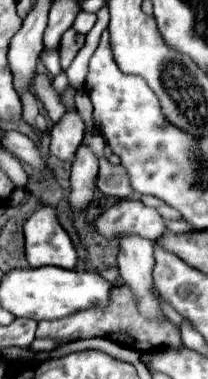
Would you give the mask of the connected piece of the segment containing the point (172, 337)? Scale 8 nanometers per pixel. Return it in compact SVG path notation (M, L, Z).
M118 285L112 289L112 303L104 311L80 311L80 315L72 315L72 319L56 319L52 323L40 321L36 329L38 339L52 339L56 343L72 343L78 339L90 339L90 337L104 337L110 341L116 341L120 345L126 345L136 351L152 351L152 349L182 349L180 331L170 321L148 321L136 311L136 301L132 299L132 293Z

